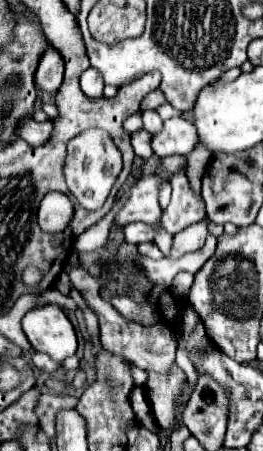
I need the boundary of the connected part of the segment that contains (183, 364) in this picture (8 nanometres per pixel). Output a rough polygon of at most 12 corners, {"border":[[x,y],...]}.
{"border":[[180,346],[176,364],[186,372],[188,384],[196,388],[196,370],[188,360],[186,350]]}

